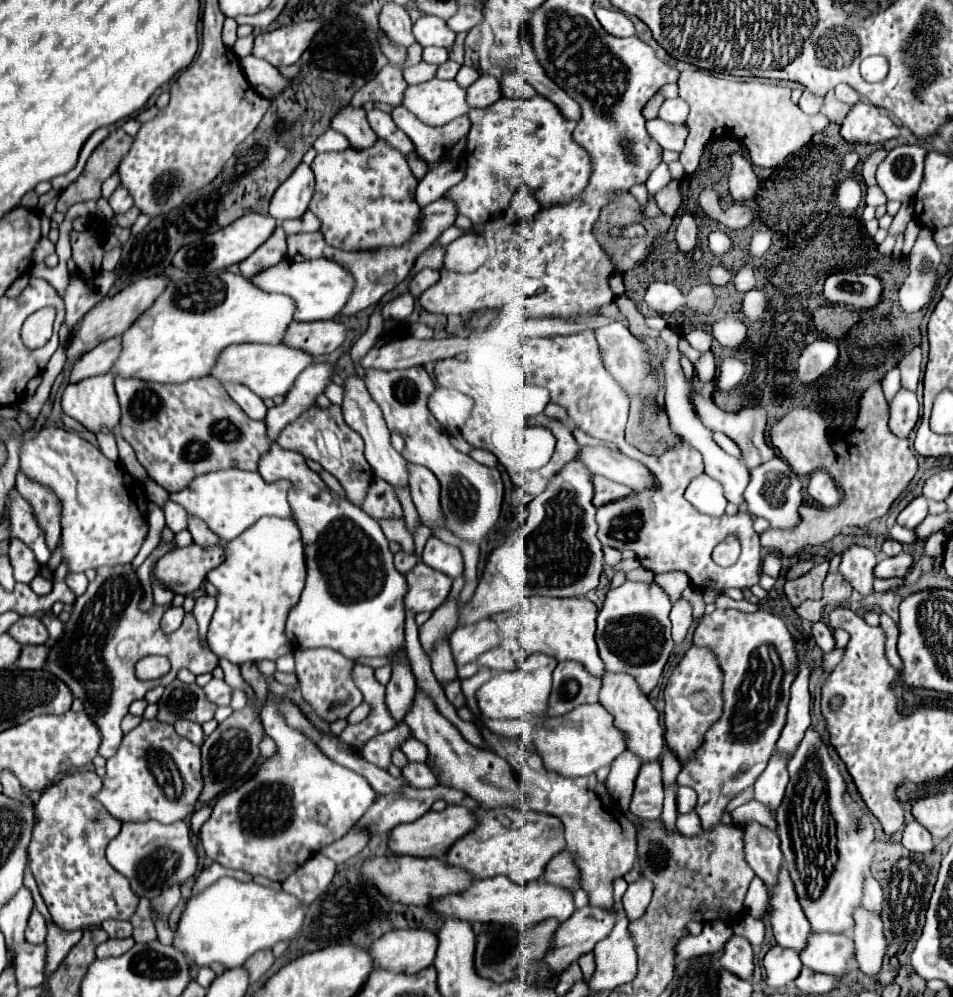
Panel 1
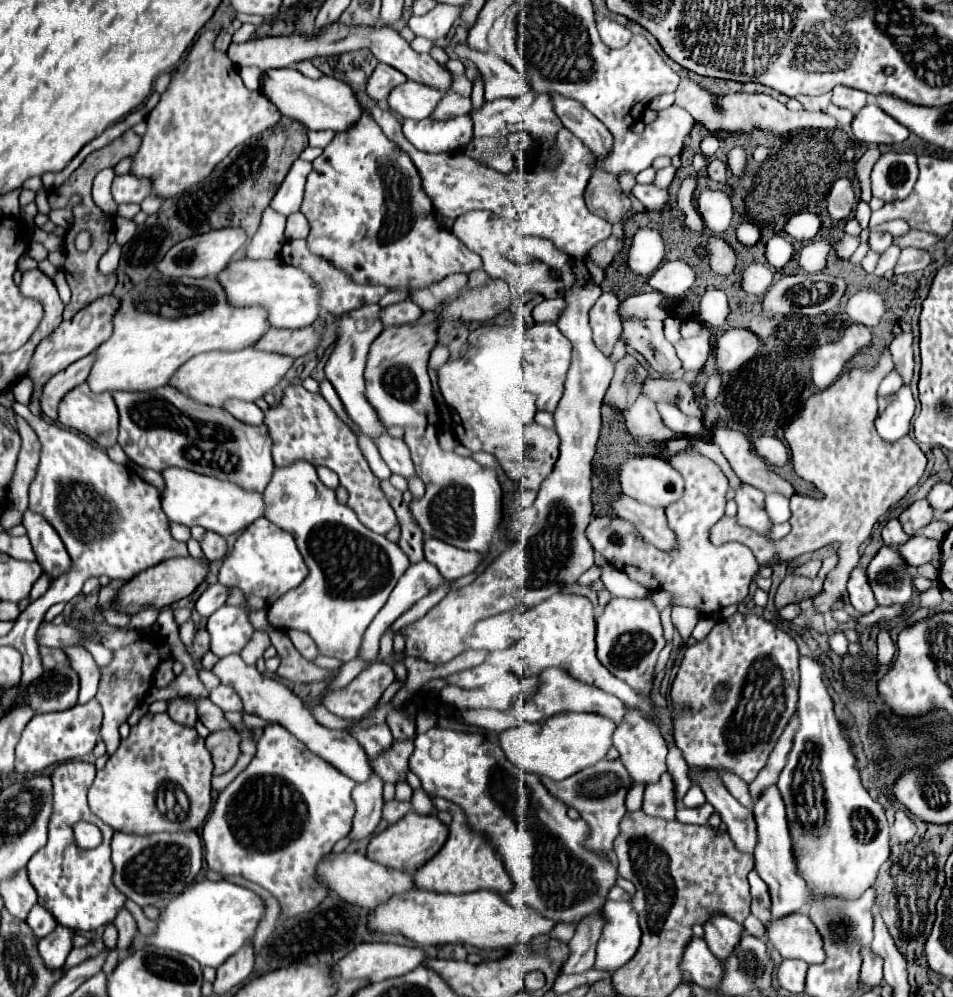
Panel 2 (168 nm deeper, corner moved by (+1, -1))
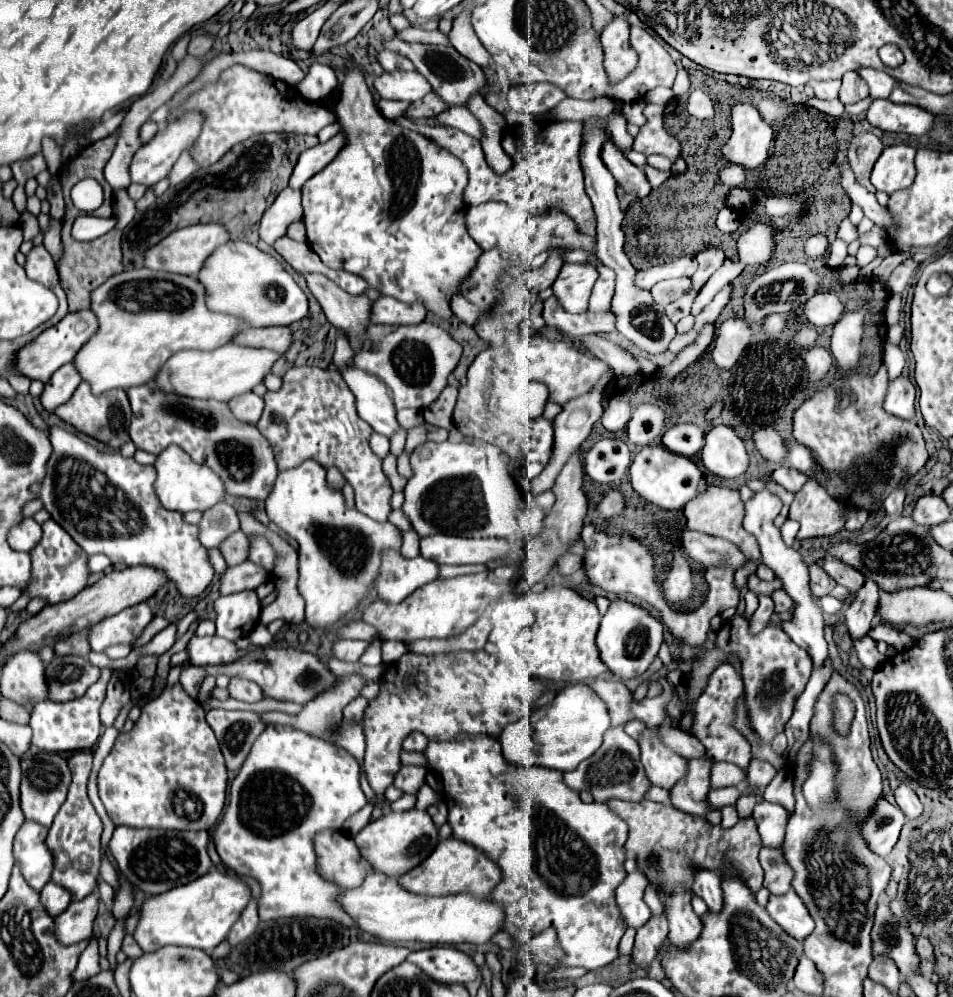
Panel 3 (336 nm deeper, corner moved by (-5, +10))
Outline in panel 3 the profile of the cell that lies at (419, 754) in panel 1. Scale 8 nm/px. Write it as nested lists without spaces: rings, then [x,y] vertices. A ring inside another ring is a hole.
[[[424,784],[420,790],[418,790],[418,802],[416,802],[416,806],[420,808],[420,810],[426,810],[430,804],[434,804],[438,800],[438,794],[428,786],[428,784]]]

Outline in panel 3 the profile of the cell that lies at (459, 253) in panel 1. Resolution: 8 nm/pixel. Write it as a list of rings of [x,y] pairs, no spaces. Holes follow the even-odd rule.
[[[356,68],[346,74],[346,80],[340,86],[336,116],[340,132],[346,136],[346,144],[324,170],[314,174],[302,186],[308,244],[326,266],[362,276],[370,288],[376,288],[386,296],[400,302],[422,302],[440,318],[450,318],[452,310],[448,308],[446,296],[456,290],[482,254],[482,248],[468,236],[464,226],[466,206],[462,192],[468,182],[464,164],[428,138],[386,120],[380,114],[362,72]]]

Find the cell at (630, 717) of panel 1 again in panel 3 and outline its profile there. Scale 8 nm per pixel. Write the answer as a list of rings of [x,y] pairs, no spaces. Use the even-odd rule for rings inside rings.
[[[644,728],[638,738],[642,766],[648,774],[648,780],[662,788],[672,788],[686,774],[686,760],[668,750],[664,742],[660,742],[660,728]]]

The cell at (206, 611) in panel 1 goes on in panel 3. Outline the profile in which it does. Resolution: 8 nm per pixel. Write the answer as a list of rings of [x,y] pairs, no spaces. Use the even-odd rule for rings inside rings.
[[[242,562],[238,566],[232,566],[226,570],[226,574],[220,576],[220,594],[234,594],[234,592],[242,592],[242,590],[256,590],[260,584],[264,584],[268,580],[268,574],[252,564],[252,562]]]

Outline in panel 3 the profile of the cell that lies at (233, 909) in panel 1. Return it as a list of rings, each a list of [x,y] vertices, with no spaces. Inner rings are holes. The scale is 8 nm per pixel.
[[[212,868],[208,874],[172,888],[164,894],[152,896],[142,904],[140,922],[134,932],[136,942],[144,952],[154,952],[164,944],[190,946],[200,948],[204,952],[212,952],[220,942],[226,940],[234,922],[240,918],[242,910],[248,906],[252,898],[250,888],[232,876]]]

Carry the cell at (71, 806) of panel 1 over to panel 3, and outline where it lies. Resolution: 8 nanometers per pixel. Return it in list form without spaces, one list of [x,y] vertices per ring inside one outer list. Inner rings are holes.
[[[84,750],[74,752],[68,758],[68,766],[72,772],[72,784],[70,784],[66,802],[62,804],[60,812],[54,818],[54,824],[50,826],[50,832],[46,836],[46,846],[54,856],[52,882],[56,882],[58,886],[64,886],[70,892],[72,902],[78,902],[98,892],[100,864],[102,864],[102,852],[100,852],[102,820],[98,818],[92,802],[88,800],[88,778],[92,772],[92,754]]]

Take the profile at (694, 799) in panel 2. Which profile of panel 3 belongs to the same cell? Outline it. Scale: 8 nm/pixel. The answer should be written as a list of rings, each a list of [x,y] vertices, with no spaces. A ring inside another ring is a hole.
[[[720,762],[720,764],[712,764],[710,770],[710,786],[712,788],[722,788],[722,786],[738,786],[746,780],[746,774],[742,774],[740,768]]]

